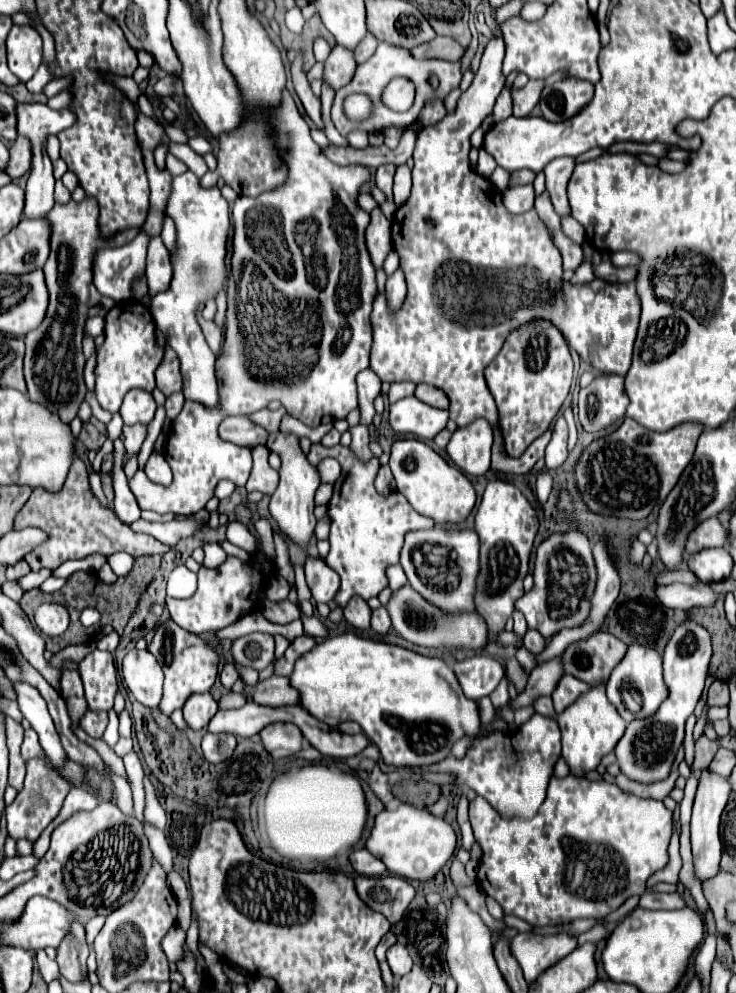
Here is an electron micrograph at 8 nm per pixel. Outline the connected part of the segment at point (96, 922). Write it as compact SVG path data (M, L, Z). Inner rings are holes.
M97 916L97 918L91 918L87 924L85 924L85 930L87 930L87 943L92 946L95 940L95 934L101 930L101 926L105 924L105 918L103 916Z

